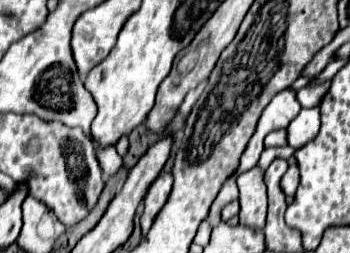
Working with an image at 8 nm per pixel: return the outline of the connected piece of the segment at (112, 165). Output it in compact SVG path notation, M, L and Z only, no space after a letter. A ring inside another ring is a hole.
M96 146L96 156L100 158L100 166L104 170L104 178L112 178L122 168L122 156L116 152L116 148L100 150Z

